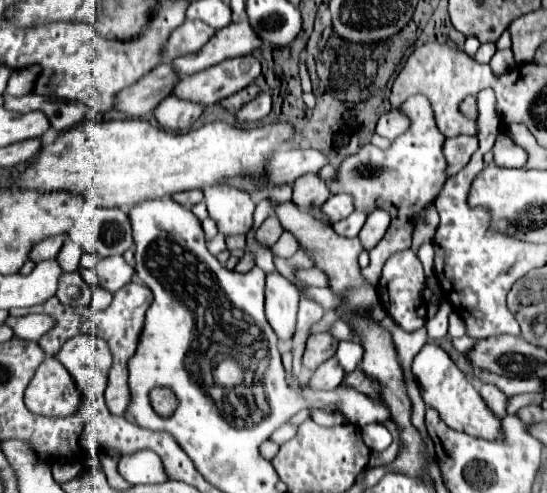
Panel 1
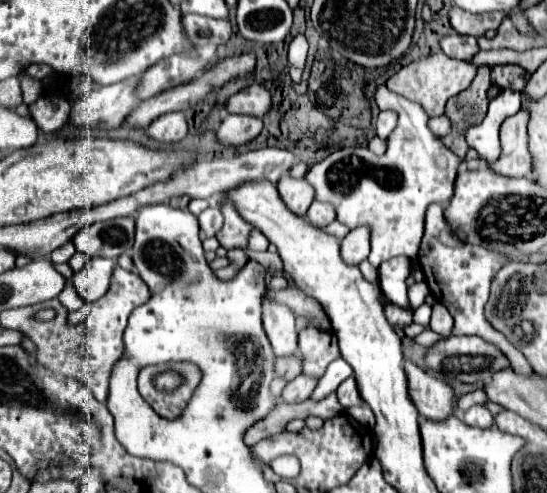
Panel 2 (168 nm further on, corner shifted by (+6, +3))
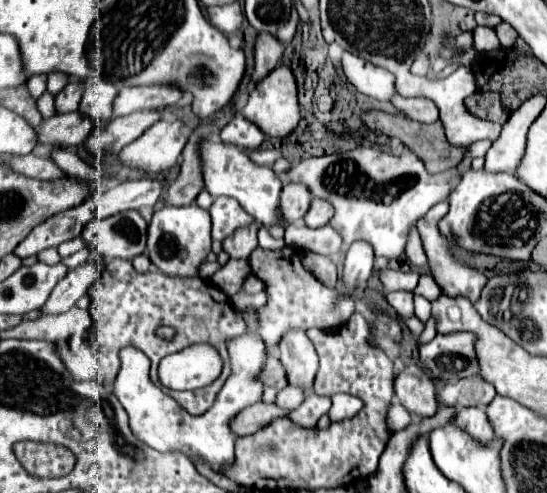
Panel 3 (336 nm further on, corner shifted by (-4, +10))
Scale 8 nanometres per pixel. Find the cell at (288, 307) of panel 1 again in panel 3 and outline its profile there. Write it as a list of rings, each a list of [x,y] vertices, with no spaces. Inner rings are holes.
[[[305,330],[287,332],[287,336],[283,336],[283,340],[279,342],[279,360],[287,368],[289,384],[299,384],[307,388],[307,392],[311,392],[319,362]]]

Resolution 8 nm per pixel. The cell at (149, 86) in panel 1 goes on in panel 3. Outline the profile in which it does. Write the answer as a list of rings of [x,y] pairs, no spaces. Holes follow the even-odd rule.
[[[81,112],[55,114],[43,120],[37,130],[39,142],[51,146],[79,146],[87,140],[87,136],[95,130],[95,122]]]

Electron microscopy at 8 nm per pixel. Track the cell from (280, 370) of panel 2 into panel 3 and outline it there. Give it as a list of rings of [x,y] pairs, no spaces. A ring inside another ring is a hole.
[[[275,356],[267,358],[265,370],[261,372],[261,380],[279,390],[287,386],[287,372],[283,372],[283,364],[279,364],[279,358],[275,358]]]

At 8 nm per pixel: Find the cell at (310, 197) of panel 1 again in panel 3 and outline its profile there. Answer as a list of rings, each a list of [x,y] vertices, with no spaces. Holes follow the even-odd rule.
[[[285,184],[283,192],[281,192],[281,218],[287,224],[299,222],[305,214],[307,208],[311,204],[313,196],[311,192],[307,192],[305,184]]]

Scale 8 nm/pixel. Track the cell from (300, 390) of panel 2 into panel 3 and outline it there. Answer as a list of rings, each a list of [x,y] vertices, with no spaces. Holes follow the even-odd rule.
[[[287,386],[287,388],[283,388],[283,390],[277,394],[275,404],[281,406],[281,408],[287,408],[287,410],[295,410],[303,400],[305,400],[305,392],[303,392],[303,388]]]

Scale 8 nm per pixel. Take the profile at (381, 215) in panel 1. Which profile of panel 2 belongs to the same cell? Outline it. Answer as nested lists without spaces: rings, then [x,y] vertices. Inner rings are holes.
[[[357,227],[341,241],[341,259],[347,265],[359,265],[369,255],[369,229]]]

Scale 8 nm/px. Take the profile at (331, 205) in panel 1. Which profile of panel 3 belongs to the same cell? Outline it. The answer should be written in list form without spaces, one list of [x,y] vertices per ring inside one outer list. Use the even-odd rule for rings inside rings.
[[[313,200],[309,212],[305,214],[305,224],[309,228],[319,228],[325,226],[333,216],[333,208],[327,200]]]

